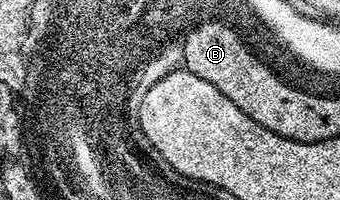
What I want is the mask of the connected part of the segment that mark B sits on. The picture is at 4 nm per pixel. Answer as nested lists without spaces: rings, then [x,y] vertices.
[[[205,26],[195,28],[193,38],[189,38],[189,65],[190,70],[199,80],[207,80],[214,88],[219,88],[239,112],[251,116],[255,124],[263,124],[267,132],[275,132],[287,140],[301,142],[301,89],[297,84],[290,84],[288,81],[281,86],[285,78],[280,82],[277,80],[282,76],[271,65],[267,70],[261,70],[245,50],[241,50],[241,42],[229,34],[229,30],[221,30],[221,26]]]

